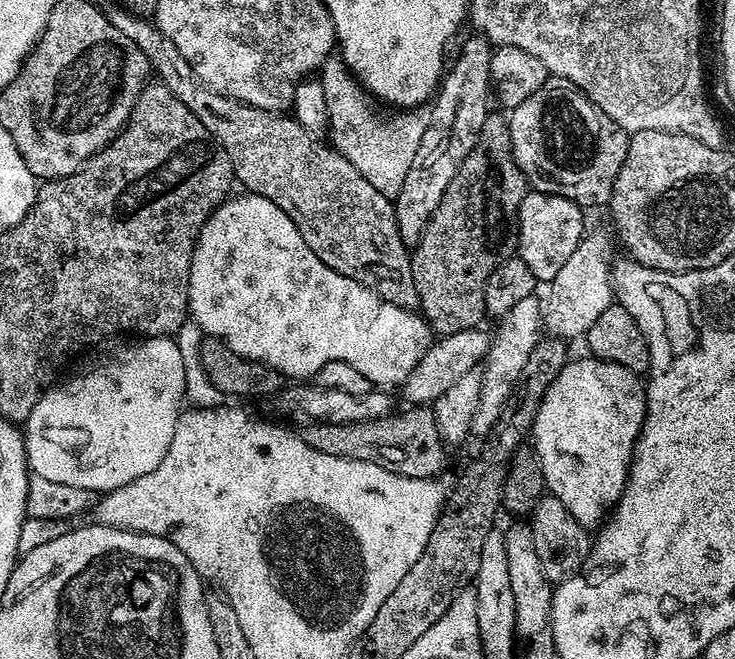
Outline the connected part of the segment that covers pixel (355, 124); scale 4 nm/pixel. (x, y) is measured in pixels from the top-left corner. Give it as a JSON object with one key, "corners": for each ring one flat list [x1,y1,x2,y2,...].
{"corners":[[325,63,322,69,328,128,332,132,330,143,352,163,362,178,366,178,366,182,370,182,370,186,374,186,374,190,378,190,378,194,395,201,396,195,402,190,402,184,406,182,406,174,410,174,410,166,428,129,428,116,420,110,400,110,392,114,396,116,389,120,379,116,372,109,373,101,369,93,360,86,352,88,354,78,343,63,332,63]]}

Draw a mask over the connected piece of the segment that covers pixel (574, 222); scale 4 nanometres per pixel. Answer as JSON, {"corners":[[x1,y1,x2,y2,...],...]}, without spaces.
{"corners":[[530,190,526,198,522,198,516,223,518,258,526,262,526,267,530,274,534,274,537,282,551,282,554,274,558,274,558,270,562,270,562,266,569,260,570,254,578,250,586,235,584,216,585,209,570,202,570,198,562,198,558,194]]}

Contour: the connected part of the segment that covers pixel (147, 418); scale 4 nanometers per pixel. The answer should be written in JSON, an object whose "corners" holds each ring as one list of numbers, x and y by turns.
{"corners":[[146,336,139,338,116,338,103,346,97,347,93,356,83,357,84,365,69,380,61,379,53,383,47,392,38,398,38,406,34,406,23,425,24,448,28,451,28,466,31,475,41,475,50,482,66,483,69,486,85,488,93,494,103,494,118,486,126,486,134,482,134,478,142,478,142,474,150,474,166,458,166,450,170,450,170,442,174,438,174,426,178,422,184,400,184,387,188,384,188,372,184,369,184,352,175,344,172,336]]}

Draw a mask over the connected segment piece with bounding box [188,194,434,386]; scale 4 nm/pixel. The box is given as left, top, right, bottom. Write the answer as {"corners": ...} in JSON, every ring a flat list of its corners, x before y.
{"corners":[[251,194,240,195,244,196,233,195,215,208,206,226,200,231,200,238,194,250,190,278,188,279,188,310,194,324,196,320,197,326,201,328,201,333,204,336,213,336,226,342,226,346,230,346,230,350,234,350,234,354,238,354,242,358,256,360,259,364,265,364,267,368,278,370,285,378,292,379,293,376,296,379,293,381,296,382,307,381,304,380,307,376,308,379,315,377,316,372,322,370,322,366,326,366,326,362,341,360,350,362,350,366,354,366,354,370,366,374,366,378,370,378,373,386,403,385,404,379,418,366,422,354,426,354,426,350,434,339,434,333,423,315,410,308,394,306,381,298,377,292,371,292,364,284,359,284,354,278,346,278,342,274,338,274,338,270,330,270,330,266,326,266,326,262,322,262,322,258,318,258,318,254,314,254,314,250,310,250,310,246,306,246,306,238,302,238,302,234,298,234,298,226,294,226,294,222,290,222,290,218,286,218,286,214,282,214,282,210,278,210,278,206,274,206,274,202,270,202,270,198]]}

